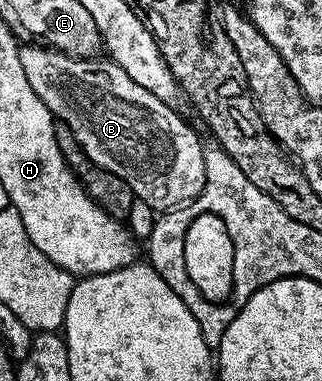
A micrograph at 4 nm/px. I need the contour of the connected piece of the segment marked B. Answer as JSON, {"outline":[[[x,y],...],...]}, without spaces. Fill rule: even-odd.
{"outline":[[[35,46],[39,48],[20,47],[19,57],[21,64],[25,66],[26,77],[29,78],[29,84],[33,86],[33,90],[43,102],[45,106],[49,106],[49,110],[55,115],[59,124],[69,126],[69,130],[77,138],[77,142],[83,148],[83,153],[87,155],[87,159],[91,163],[109,170],[113,174],[117,174],[127,183],[133,190],[136,201],[148,204],[151,208],[159,208],[158,210],[170,210],[180,207],[190,201],[196,200],[201,194],[201,190],[207,181],[207,171],[205,170],[205,158],[203,157],[204,141],[199,140],[199,136],[179,117],[180,113],[176,109],[171,108],[165,102],[161,102],[161,98],[157,98],[149,90],[145,90],[145,86],[137,86],[137,82],[133,82],[133,78],[129,78],[129,74],[125,74],[125,70],[121,70],[121,66],[110,58],[84,58],[81,56],[67,56],[64,52],[57,52],[53,48],[46,46]]]}

